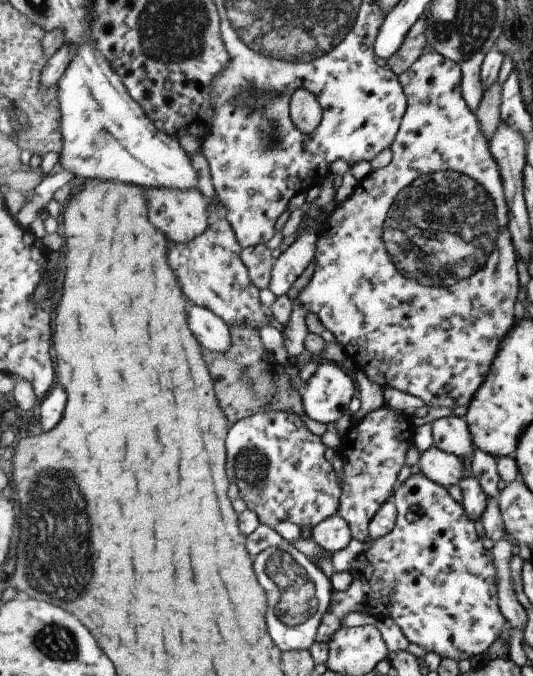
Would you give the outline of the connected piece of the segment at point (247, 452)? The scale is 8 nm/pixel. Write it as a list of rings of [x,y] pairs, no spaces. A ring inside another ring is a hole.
[[[263,411],[237,421],[237,424],[233,426],[233,430],[229,430],[229,478],[233,478],[233,482],[239,484],[241,498],[247,502],[248,508],[251,508],[252,511],[255,511],[258,514],[261,523],[266,524],[272,529],[275,529],[276,526],[283,521],[294,522],[300,527],[315,528],[329,517],[339,514],[342,501],[343,486],[339,483],[339,478],[337,478],[337,472],[335,472],[333,464],[325,458],[325,450],[327,450],[327,446],[323,444],[321,436],[313,434],[313,432],[307,428],[307,424],[301,420],[301,416],[298,416],[295,411]]]

